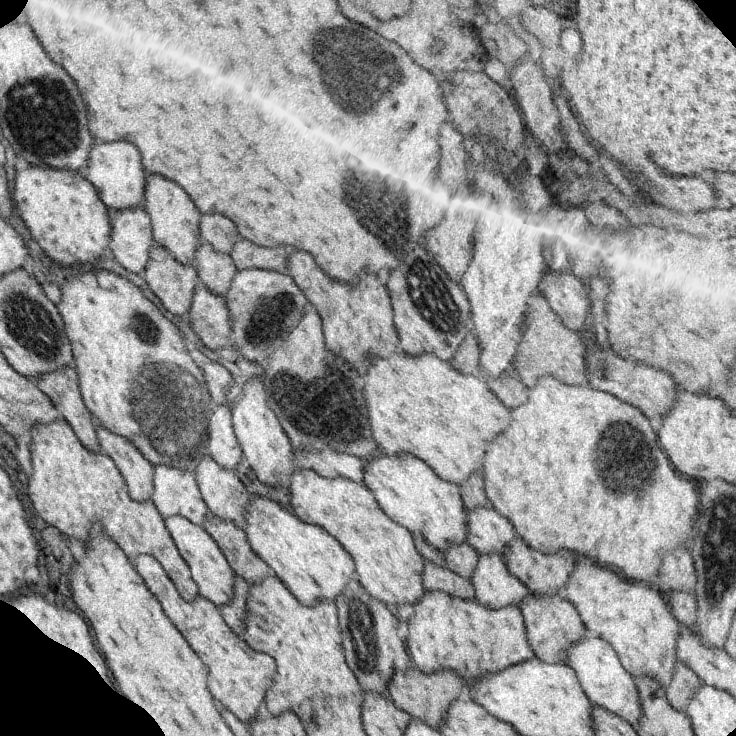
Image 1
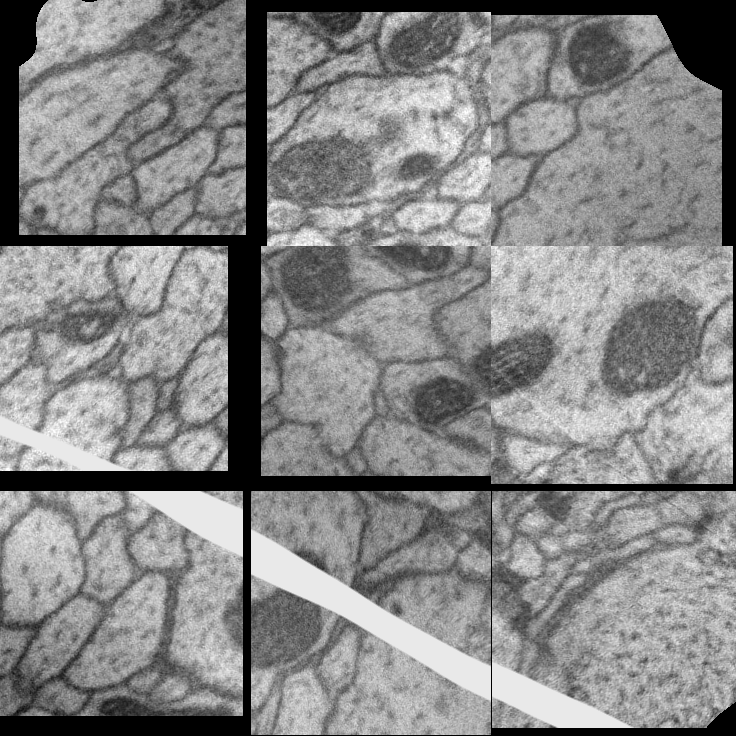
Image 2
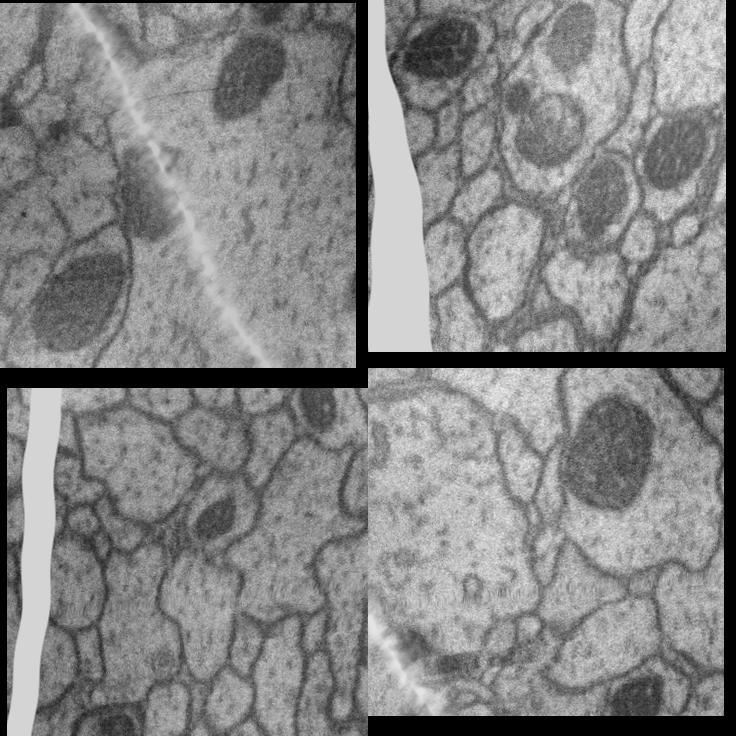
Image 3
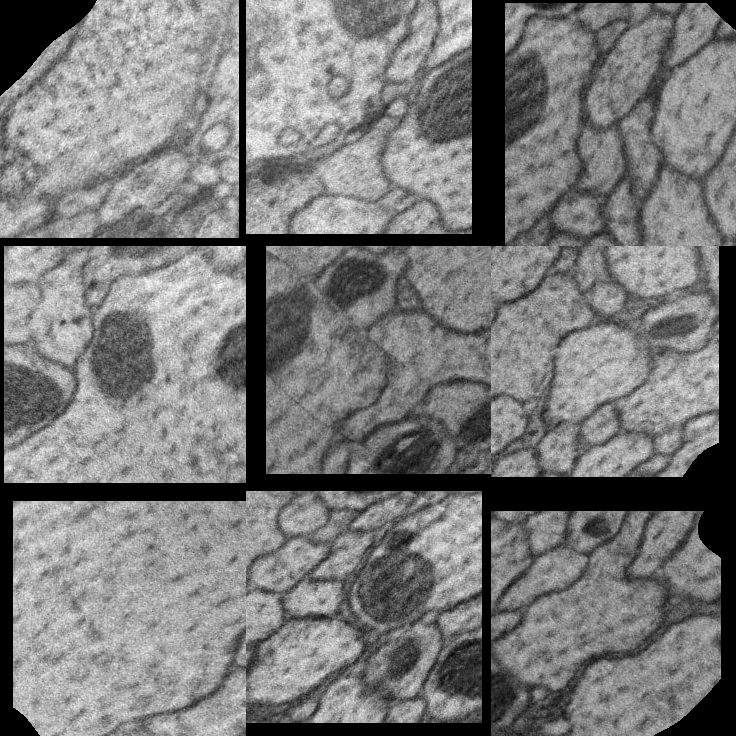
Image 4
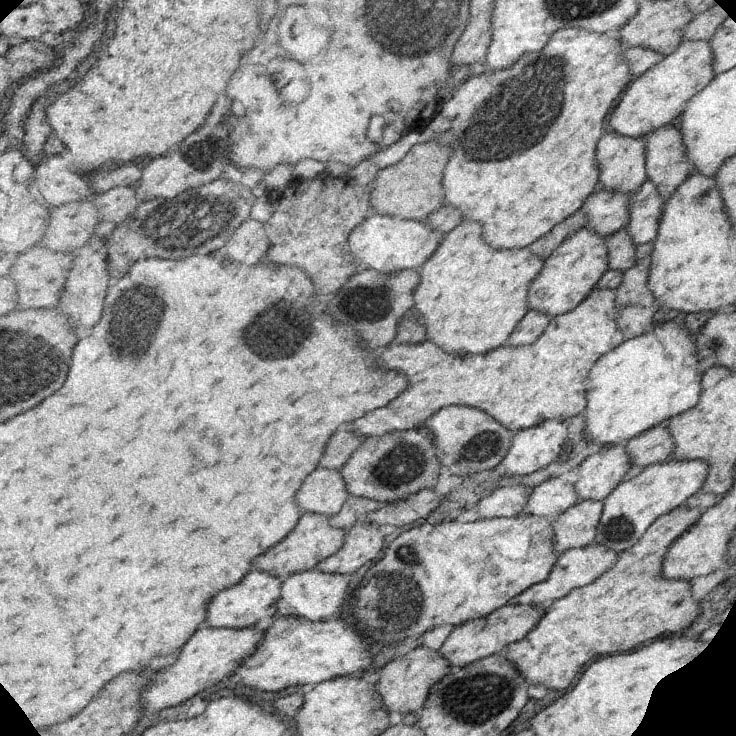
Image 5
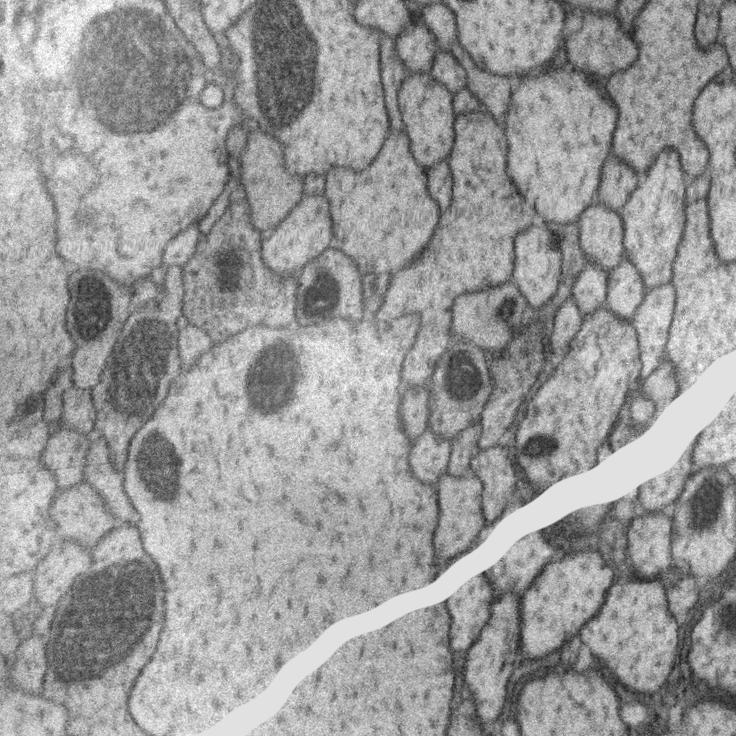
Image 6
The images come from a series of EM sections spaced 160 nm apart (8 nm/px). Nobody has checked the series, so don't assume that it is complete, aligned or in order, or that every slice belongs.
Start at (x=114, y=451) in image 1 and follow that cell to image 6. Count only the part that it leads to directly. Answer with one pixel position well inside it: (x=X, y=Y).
(x=654, y=318)

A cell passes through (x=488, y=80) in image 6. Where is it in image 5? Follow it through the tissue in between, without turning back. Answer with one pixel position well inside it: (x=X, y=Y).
(x=635, y=290)

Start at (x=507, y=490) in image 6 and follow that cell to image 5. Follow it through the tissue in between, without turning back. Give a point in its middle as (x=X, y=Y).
(x=364, y=541)

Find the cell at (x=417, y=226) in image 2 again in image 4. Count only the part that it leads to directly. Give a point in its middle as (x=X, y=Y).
(x=374, y=519)

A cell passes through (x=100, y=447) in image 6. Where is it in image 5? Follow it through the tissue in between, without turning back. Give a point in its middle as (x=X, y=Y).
(x=86, y=286)

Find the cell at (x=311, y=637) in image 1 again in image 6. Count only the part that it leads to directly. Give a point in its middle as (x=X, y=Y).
(x=657, y=97)

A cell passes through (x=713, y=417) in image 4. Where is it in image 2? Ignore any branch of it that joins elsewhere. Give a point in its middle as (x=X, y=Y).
(x=64, y=204)

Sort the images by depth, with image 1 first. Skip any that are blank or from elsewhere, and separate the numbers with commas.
1, 2, 3, 4, 5, 6

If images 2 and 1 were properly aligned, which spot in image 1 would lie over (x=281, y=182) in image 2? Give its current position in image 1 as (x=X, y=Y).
(x=196, y=466)

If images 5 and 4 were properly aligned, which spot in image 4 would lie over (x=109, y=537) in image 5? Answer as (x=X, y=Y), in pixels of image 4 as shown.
(x=138, y=580)

